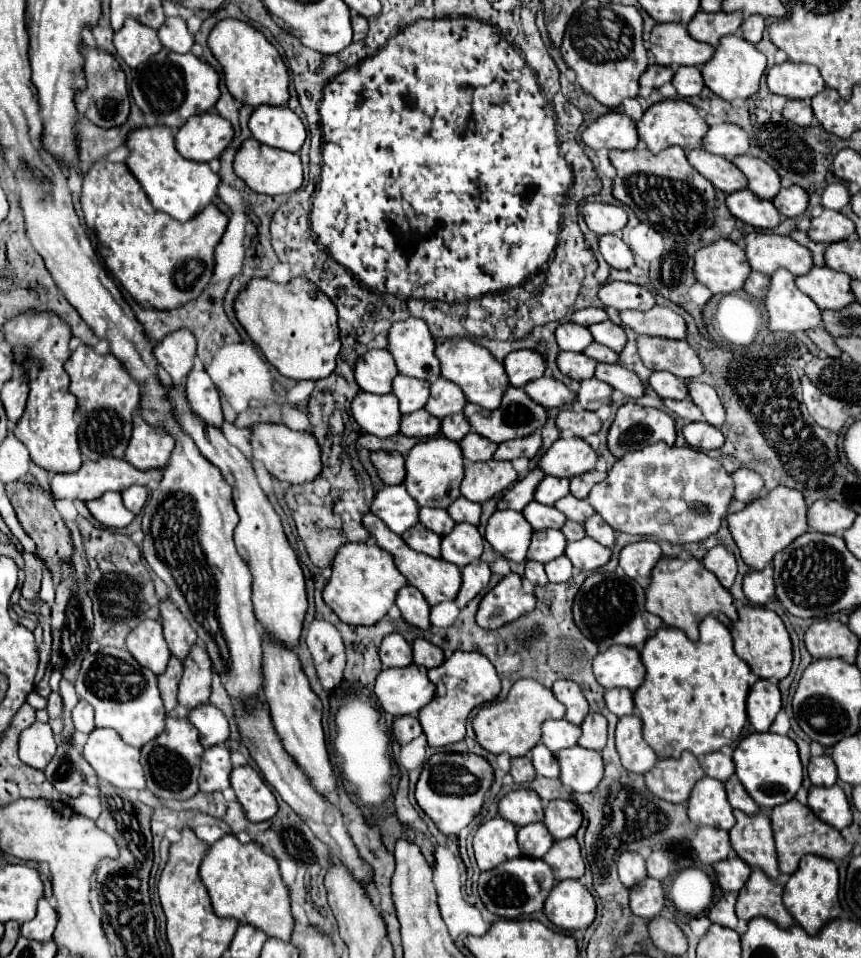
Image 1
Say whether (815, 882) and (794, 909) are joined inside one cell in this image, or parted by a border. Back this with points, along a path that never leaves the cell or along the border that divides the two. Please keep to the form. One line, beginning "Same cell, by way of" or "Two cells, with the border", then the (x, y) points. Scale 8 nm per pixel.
Same cell, by way of (804, 895)

